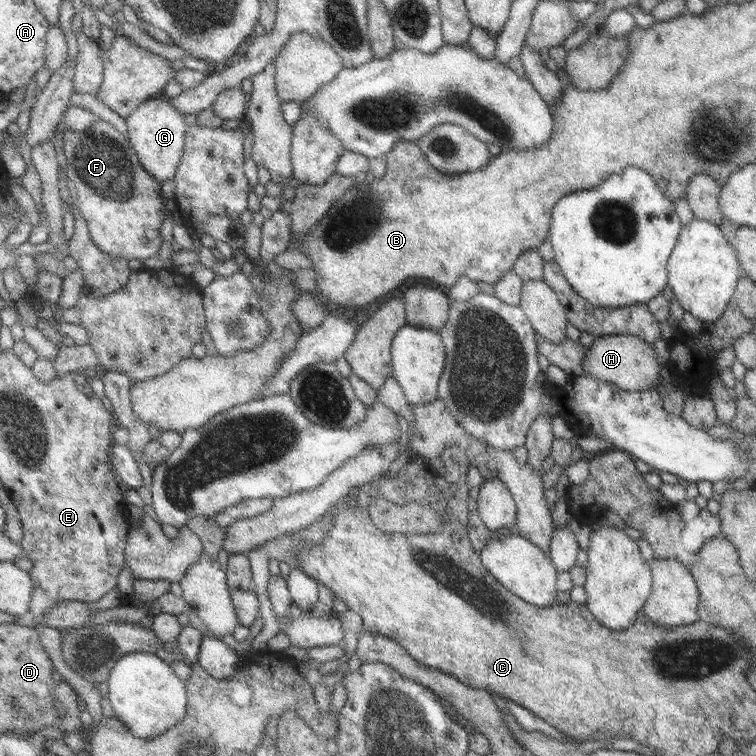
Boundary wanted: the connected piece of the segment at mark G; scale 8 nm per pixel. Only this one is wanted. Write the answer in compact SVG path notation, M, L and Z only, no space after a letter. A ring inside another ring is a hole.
M159 94L150 97L126 119L128 139L134 147L143 168L154 175L159 182L174 180L186 149L189 126L185 122L185 114L180 111L171 97Z

